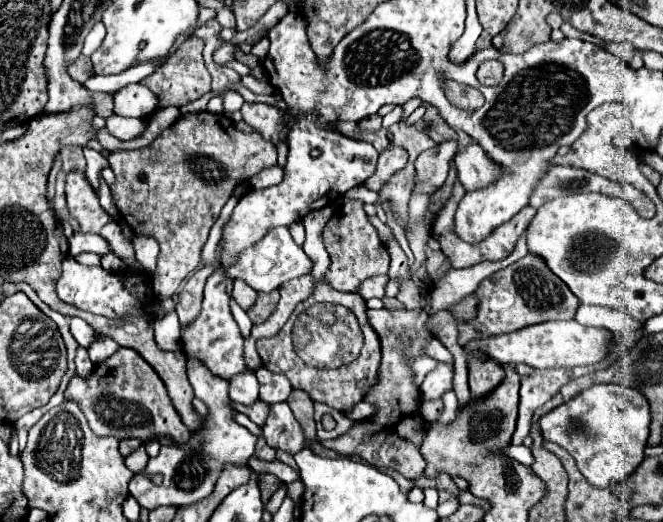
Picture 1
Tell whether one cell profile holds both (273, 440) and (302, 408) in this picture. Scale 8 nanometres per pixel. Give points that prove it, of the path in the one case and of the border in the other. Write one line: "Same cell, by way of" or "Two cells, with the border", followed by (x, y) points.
Two cells, with the border (286, 402), (290, 406), (296, 421), (302, 426), (307, 446)

